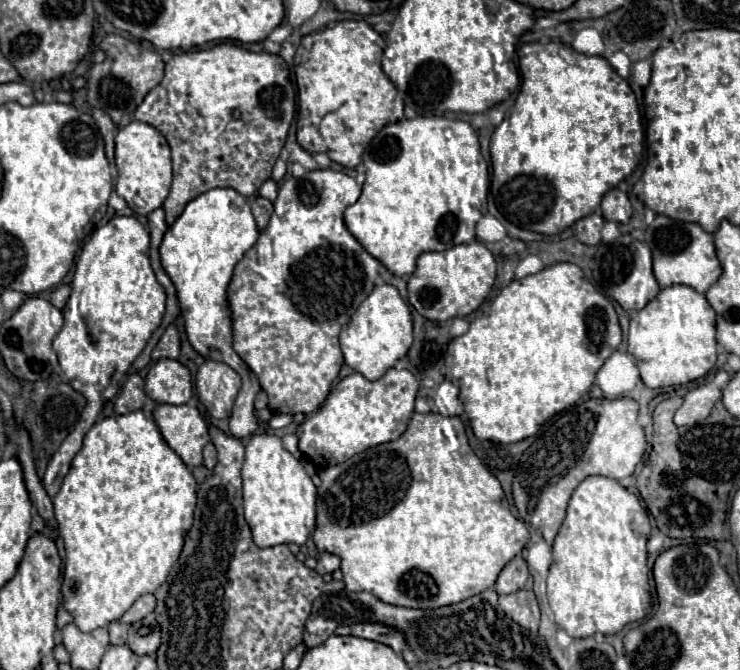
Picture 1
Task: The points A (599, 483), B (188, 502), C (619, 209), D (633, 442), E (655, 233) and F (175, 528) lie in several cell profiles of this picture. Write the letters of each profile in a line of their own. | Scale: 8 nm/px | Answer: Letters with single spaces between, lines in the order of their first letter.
A
B F
C
D
E

